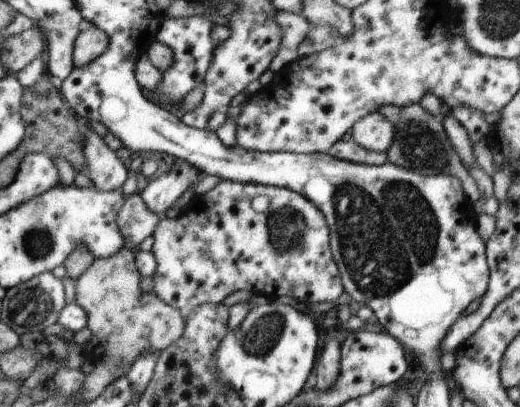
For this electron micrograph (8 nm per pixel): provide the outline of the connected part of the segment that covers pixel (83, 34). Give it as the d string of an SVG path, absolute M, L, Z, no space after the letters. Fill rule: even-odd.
M95 25L84 26L74 40L72 59L75 67L82 67L101 56L109 44L108 34Z

